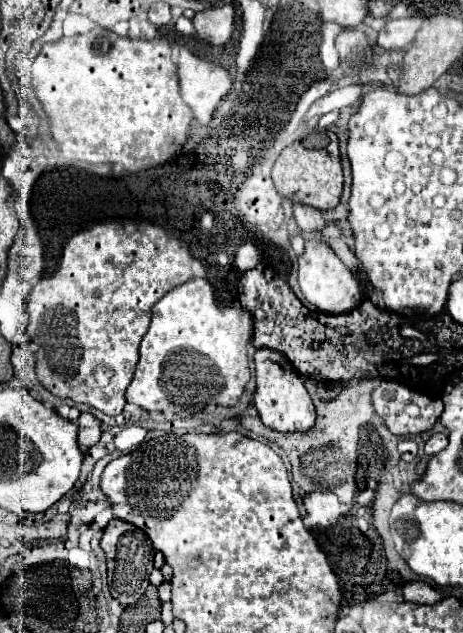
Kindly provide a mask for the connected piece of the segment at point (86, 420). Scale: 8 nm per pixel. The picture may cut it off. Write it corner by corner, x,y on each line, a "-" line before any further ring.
90,412
80,414
80,418
78,418
78,426
80,426
78,442
80,442
82,448
90,448
90,446
94,446
94,444
100,440
102,426
100,426
100,422
96,420
94,414
90,414

